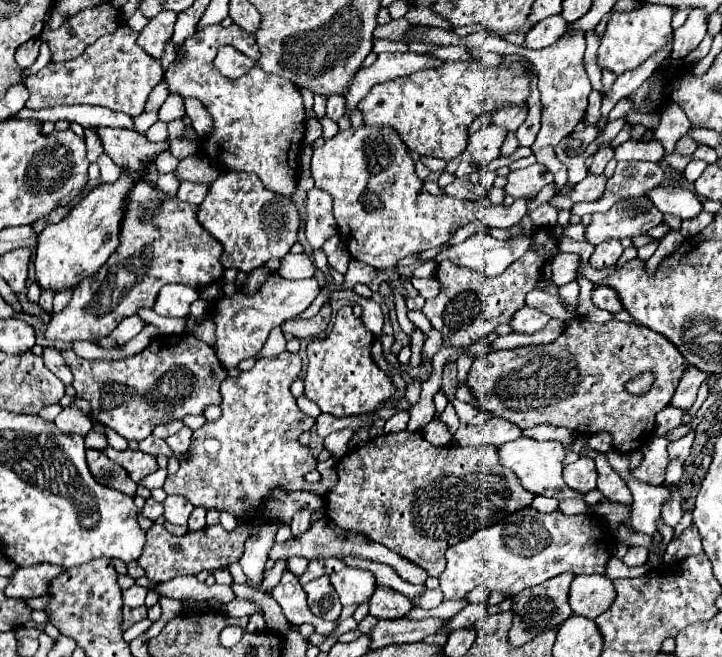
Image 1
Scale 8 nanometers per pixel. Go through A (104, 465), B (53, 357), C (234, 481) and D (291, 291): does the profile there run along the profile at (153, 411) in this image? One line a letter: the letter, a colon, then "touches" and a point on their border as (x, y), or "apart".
A: apart
B: touches (68, 367)
C: touches (219, 389)
D: touches (218, 358)

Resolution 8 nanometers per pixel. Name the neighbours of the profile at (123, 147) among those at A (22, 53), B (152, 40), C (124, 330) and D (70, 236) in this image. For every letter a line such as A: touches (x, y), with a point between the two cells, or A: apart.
A: apart
B: apart
C: apart
D: touches (130, 172)

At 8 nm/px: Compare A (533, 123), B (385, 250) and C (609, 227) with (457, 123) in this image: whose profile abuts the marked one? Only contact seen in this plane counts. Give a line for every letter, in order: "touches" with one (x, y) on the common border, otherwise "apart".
A: touches (529, 85)
B: touches (394, 129)
C: apart

